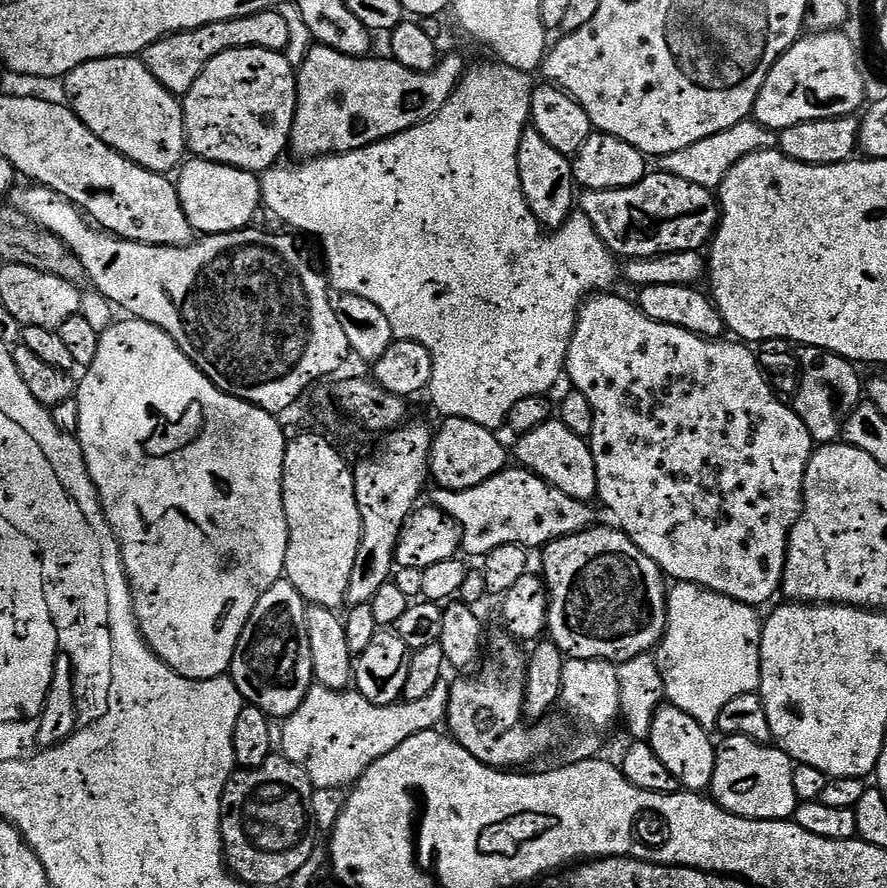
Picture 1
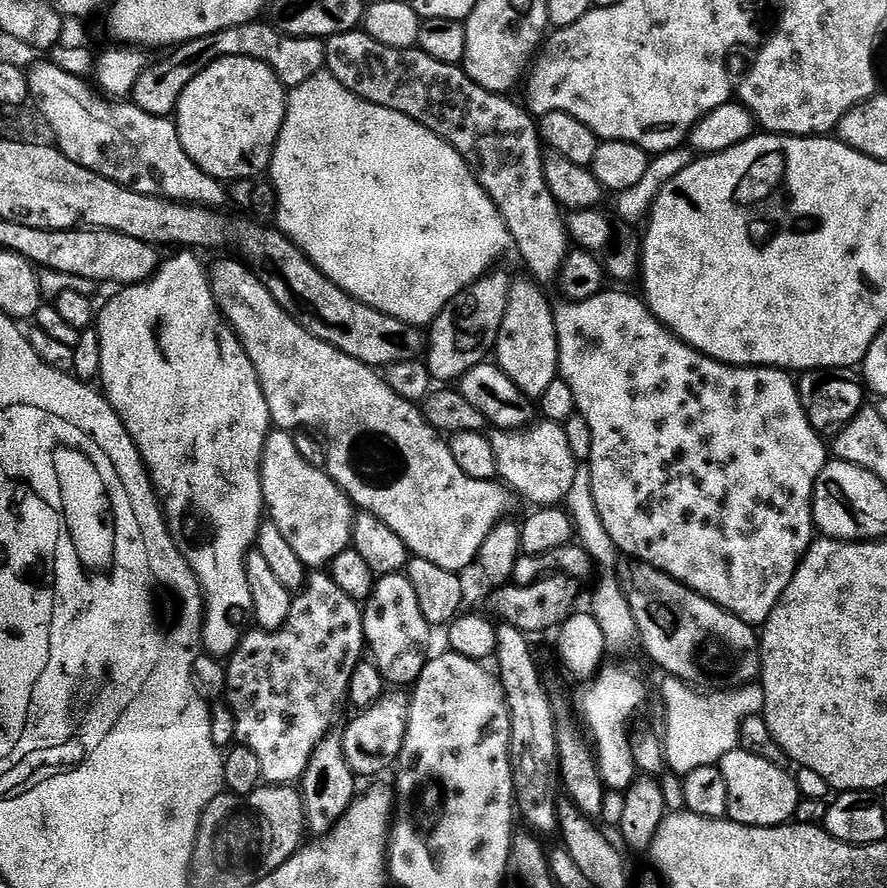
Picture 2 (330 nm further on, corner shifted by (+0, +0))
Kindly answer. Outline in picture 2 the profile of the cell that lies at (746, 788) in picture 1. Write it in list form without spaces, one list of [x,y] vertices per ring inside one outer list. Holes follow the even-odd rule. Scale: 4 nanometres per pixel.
[[[743,750],[726,754],[720,759],[718,767],[722,778],[726,778],[727,819],[736,824],[745,824],[748,828],[777,828],[795,817],[796,807],[802,797],[791,771]]]

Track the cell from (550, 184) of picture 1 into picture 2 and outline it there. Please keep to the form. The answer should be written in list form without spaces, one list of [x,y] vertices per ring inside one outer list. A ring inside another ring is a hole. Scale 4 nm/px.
[[[513,283],[508,295],[506,314],[502,318],[502,330],[498,330],[494,360],[510,378],[510,382],[518,386],[518,390],[529,398],[539,398],[546,394],[550,382],[558,378],[560,347],[553,305],[548,305],[543,294],[535,288],[537,285],[532,284]]]

